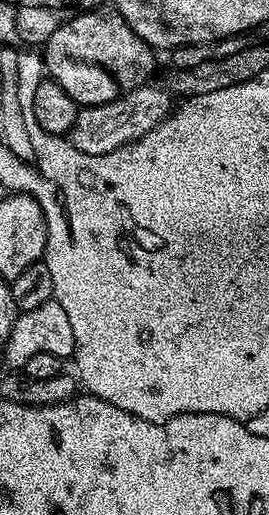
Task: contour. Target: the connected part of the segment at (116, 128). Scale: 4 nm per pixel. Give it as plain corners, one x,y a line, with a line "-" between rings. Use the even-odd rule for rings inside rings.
148,82
113,102
80,107
77,122
73,122
69,133
72,146
84,154
109,154
109,150
117,150
123,144
132,144
149,134
149,130
157,127
173,111
172,93
166,87
154,88
153,85

